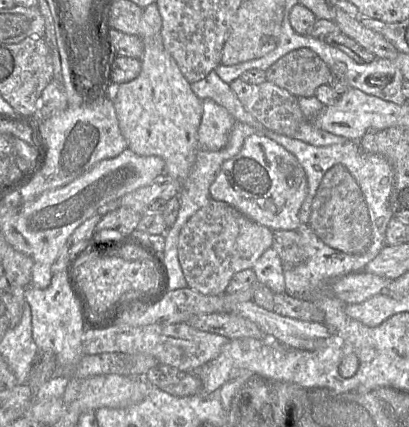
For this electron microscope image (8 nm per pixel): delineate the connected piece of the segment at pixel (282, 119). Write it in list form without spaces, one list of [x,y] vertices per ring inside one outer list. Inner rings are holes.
[[[238,78],[230,83],[230,87],[264,129],[293,137],[297,129],[308,121],[300,109],[298,97],[270,81],[249,84]]]

